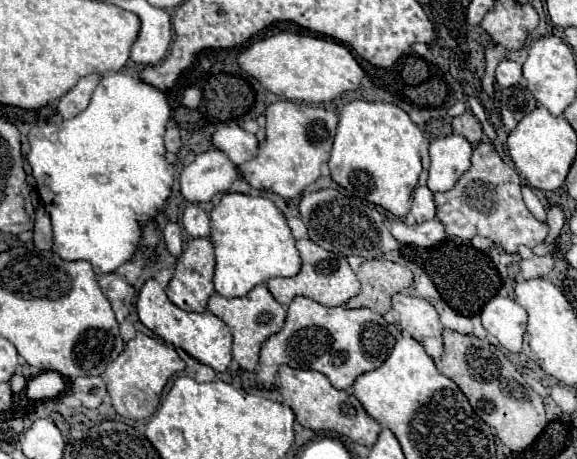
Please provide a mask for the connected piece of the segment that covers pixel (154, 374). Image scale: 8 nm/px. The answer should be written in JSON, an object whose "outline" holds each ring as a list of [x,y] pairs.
{"outline":[[[136,334],[134,340],[130,340],[124,348],[124,352],[108,364],[106,368],[106,378],[108,378],[108,394],[112,398],[112,406],[114,410],[124,416],[124,418],[132,418],[132,420],[142,420],[142,418],[150,418],[158,404],[160,404],[160,394],[166,386],[166,382],[180,370],[184,370],[184,360],[178,356],[174,346],[158,340],[158,338],[150,338],[146,334]]]}

